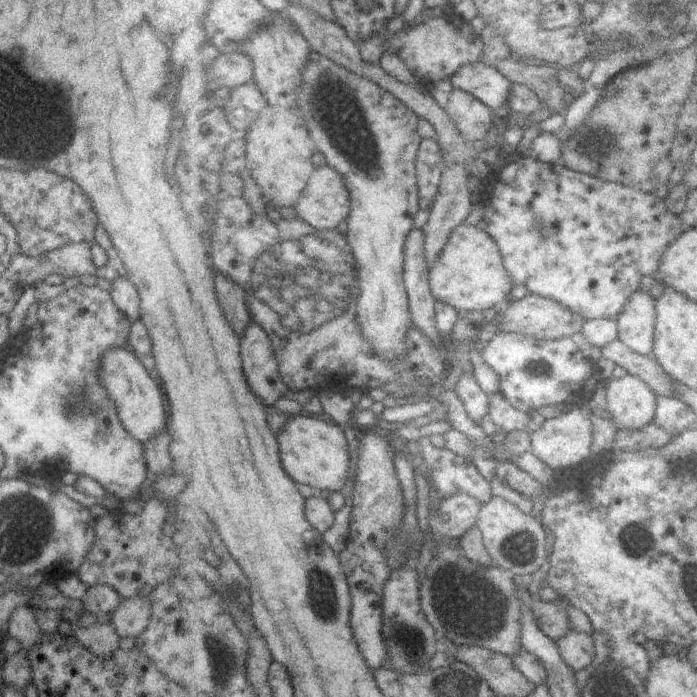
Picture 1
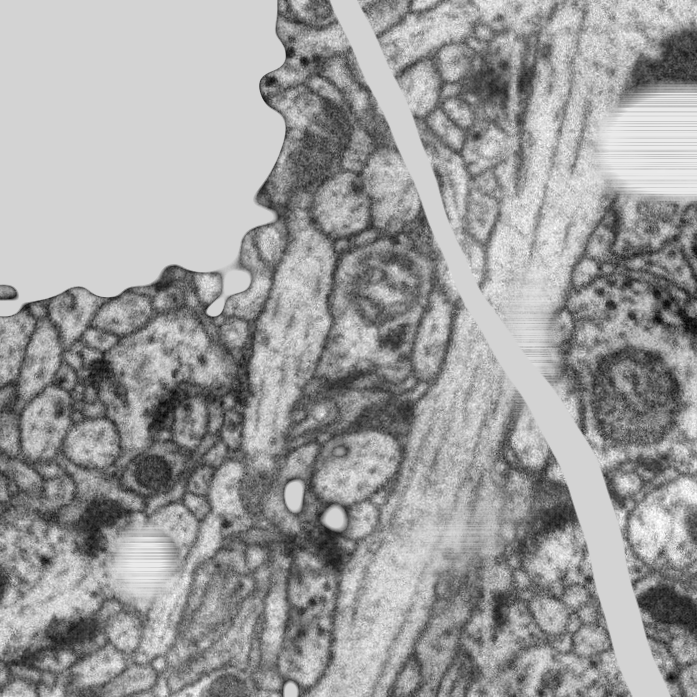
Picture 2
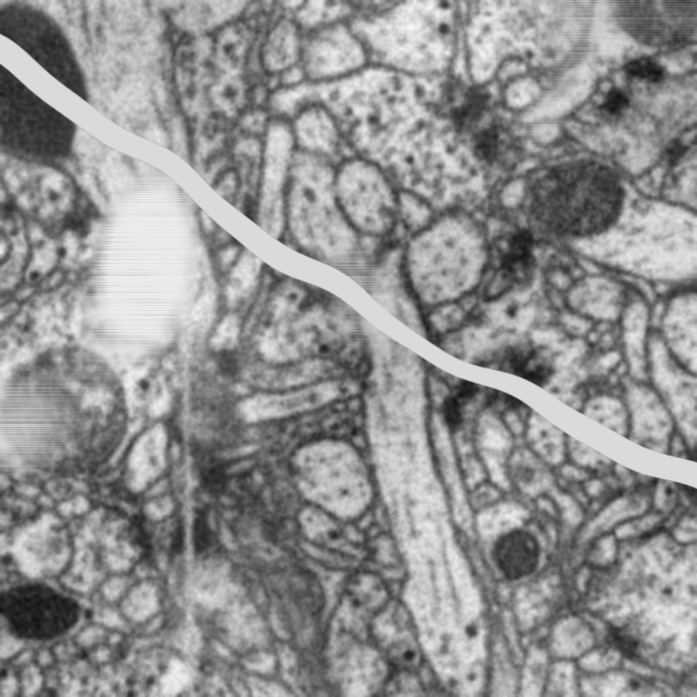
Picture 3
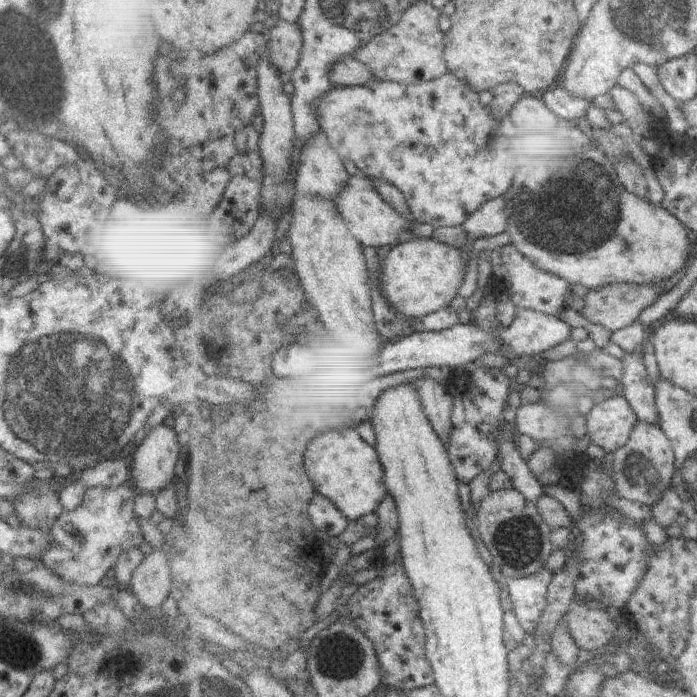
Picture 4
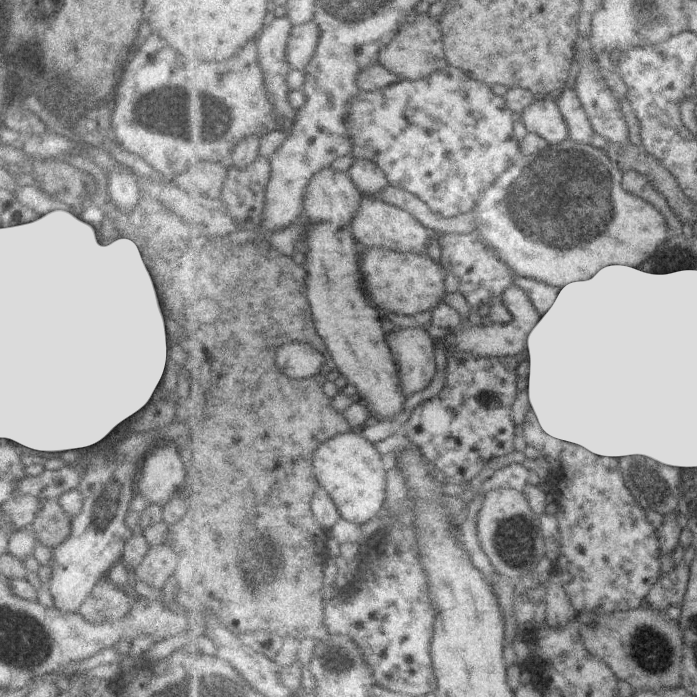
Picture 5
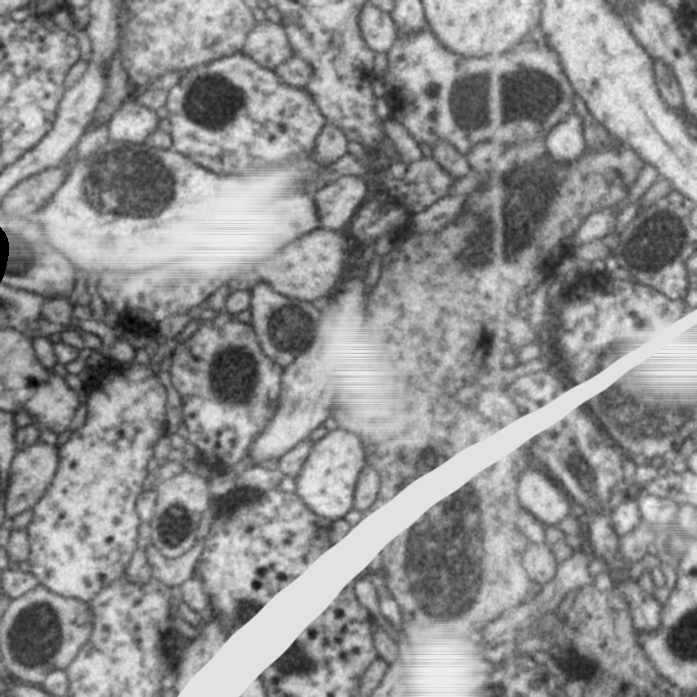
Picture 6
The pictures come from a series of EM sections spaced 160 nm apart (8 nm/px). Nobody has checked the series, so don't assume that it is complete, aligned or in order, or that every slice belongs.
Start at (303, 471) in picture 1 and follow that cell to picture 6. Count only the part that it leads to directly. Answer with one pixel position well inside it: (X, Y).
(325, 484)

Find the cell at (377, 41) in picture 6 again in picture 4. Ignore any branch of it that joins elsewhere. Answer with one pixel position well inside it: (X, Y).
(286, 42)

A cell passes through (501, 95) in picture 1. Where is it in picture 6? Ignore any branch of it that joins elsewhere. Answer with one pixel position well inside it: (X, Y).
(132, 123)

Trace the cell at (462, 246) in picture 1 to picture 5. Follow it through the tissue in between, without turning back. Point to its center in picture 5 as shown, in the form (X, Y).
(400, 284)

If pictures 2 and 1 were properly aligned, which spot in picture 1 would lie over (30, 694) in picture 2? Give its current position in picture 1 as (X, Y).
(663, 693)

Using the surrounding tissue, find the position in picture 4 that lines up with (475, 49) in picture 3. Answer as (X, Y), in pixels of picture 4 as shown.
(466, 64)

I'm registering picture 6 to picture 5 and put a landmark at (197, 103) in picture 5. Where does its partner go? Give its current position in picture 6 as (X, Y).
(492, 94)

